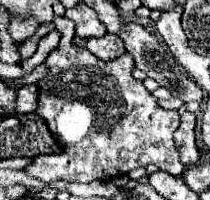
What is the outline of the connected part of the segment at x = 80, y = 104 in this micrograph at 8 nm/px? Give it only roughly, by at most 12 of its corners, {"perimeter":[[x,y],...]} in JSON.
{"perimeter":[[72,46],[46,58],[38,116],[62,152],[26,172],[110,180],[148,164],[180,176],[180,114]]}

